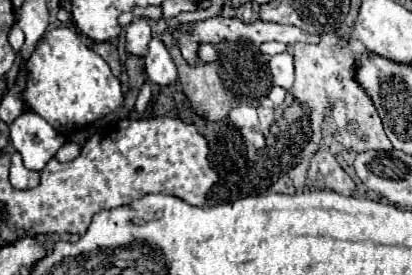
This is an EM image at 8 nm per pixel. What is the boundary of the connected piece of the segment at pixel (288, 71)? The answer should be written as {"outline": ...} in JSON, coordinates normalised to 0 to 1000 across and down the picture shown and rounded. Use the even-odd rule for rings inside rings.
{"outline":[[[701,189],[667,196],[653,218],[653,255],[658,255],[658,284],[672,313],[706,320],[706,305],[711,305],[711,204]]]}

